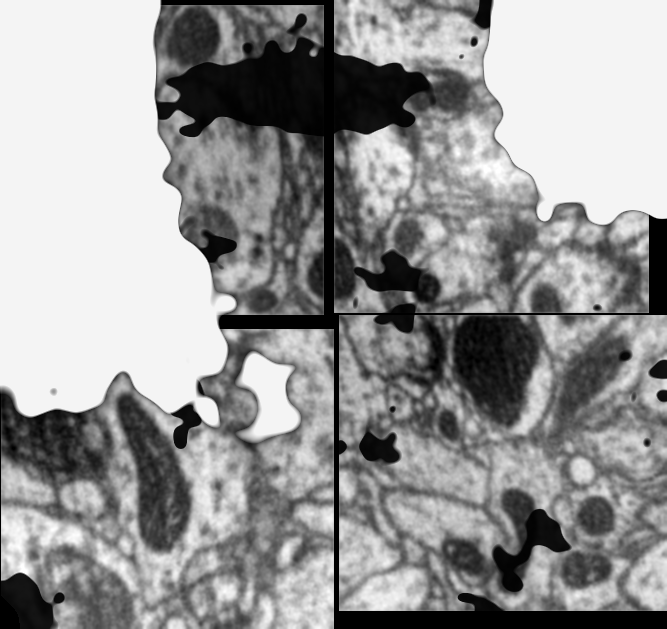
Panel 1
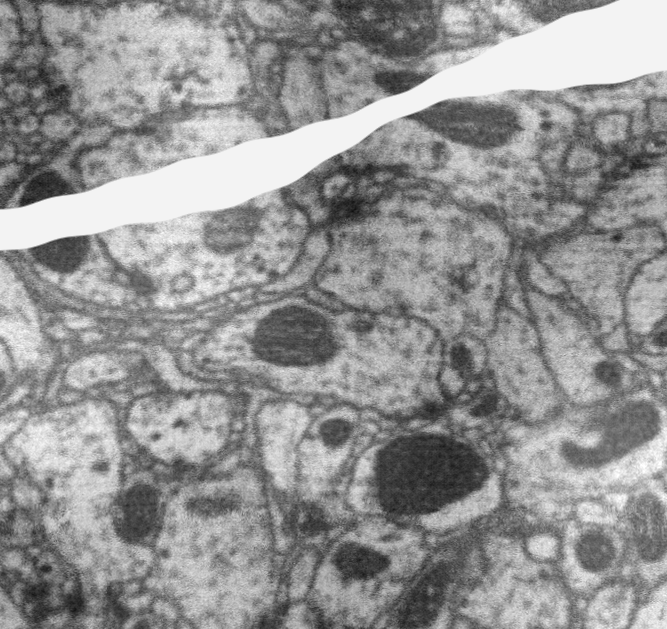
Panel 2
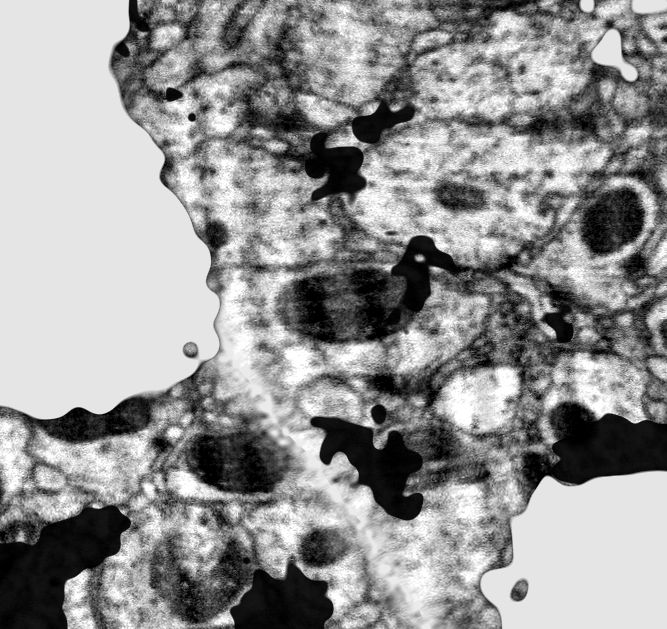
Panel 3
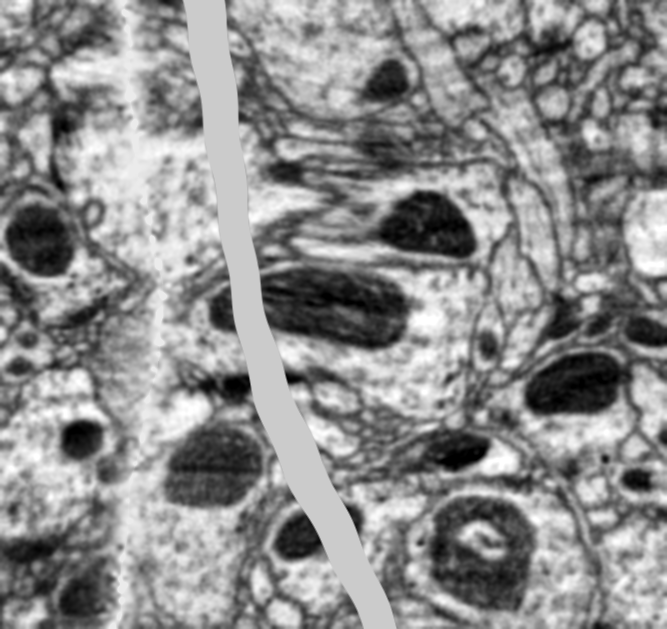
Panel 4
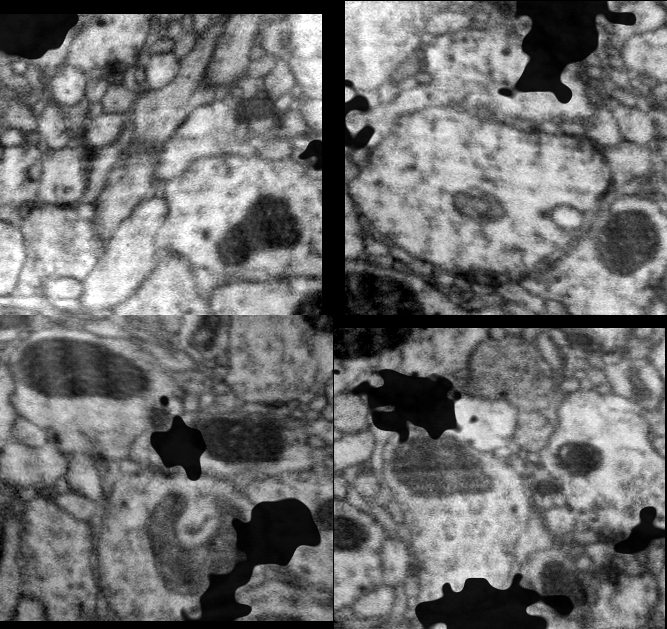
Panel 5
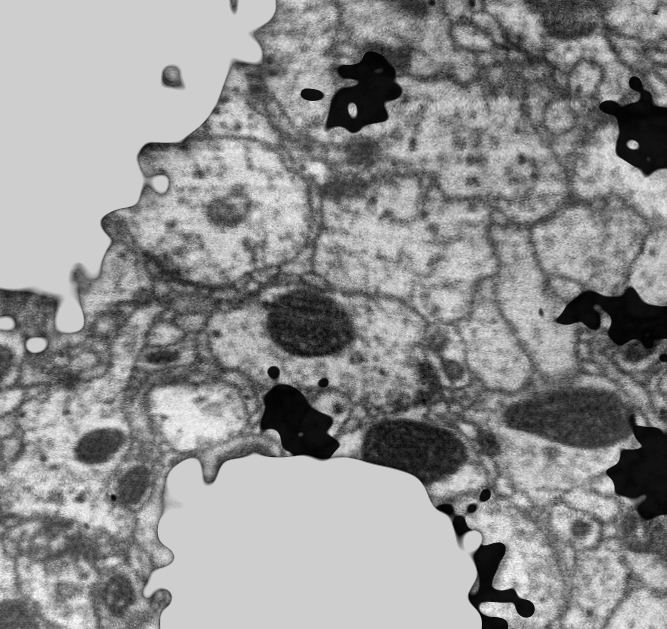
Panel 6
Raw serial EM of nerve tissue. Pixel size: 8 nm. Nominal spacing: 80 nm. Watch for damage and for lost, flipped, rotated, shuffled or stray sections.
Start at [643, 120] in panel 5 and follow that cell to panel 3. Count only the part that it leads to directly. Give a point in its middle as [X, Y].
[628, 101]

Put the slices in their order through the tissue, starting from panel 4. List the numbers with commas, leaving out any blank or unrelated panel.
4, 5, 3, 6, 2, 1

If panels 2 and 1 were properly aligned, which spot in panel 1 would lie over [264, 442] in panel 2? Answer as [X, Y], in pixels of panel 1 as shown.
[414, 224]

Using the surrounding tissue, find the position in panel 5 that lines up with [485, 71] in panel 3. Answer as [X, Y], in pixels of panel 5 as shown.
[489, 68]

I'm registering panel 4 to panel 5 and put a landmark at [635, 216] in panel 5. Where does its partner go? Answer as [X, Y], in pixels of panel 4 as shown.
[32, 216]

